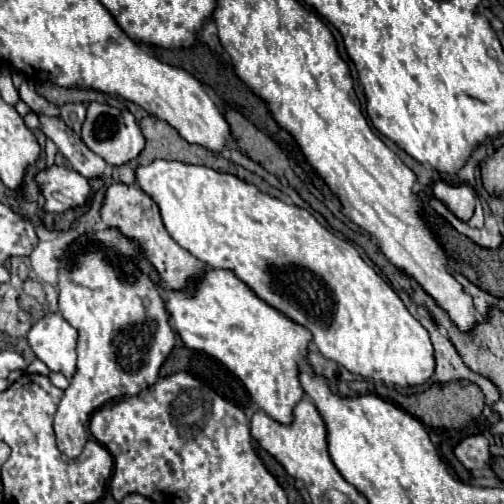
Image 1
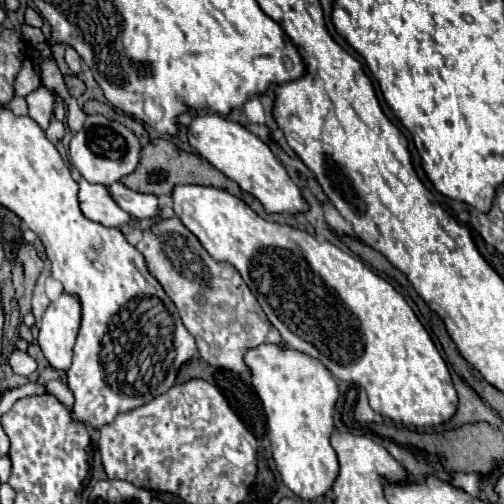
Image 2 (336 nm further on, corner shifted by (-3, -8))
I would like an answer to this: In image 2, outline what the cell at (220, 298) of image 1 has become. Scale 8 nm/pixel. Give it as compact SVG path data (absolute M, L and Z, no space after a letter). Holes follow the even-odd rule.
M263 344L247 352L245 362L251 368L253 386L267 414L271 452L283 482L301 500L315 502L317 496L331 490L339 474L339 462L329 444L335 430L333 408L339 398L337 382L319 360L291 348L281 350L273 344Z

